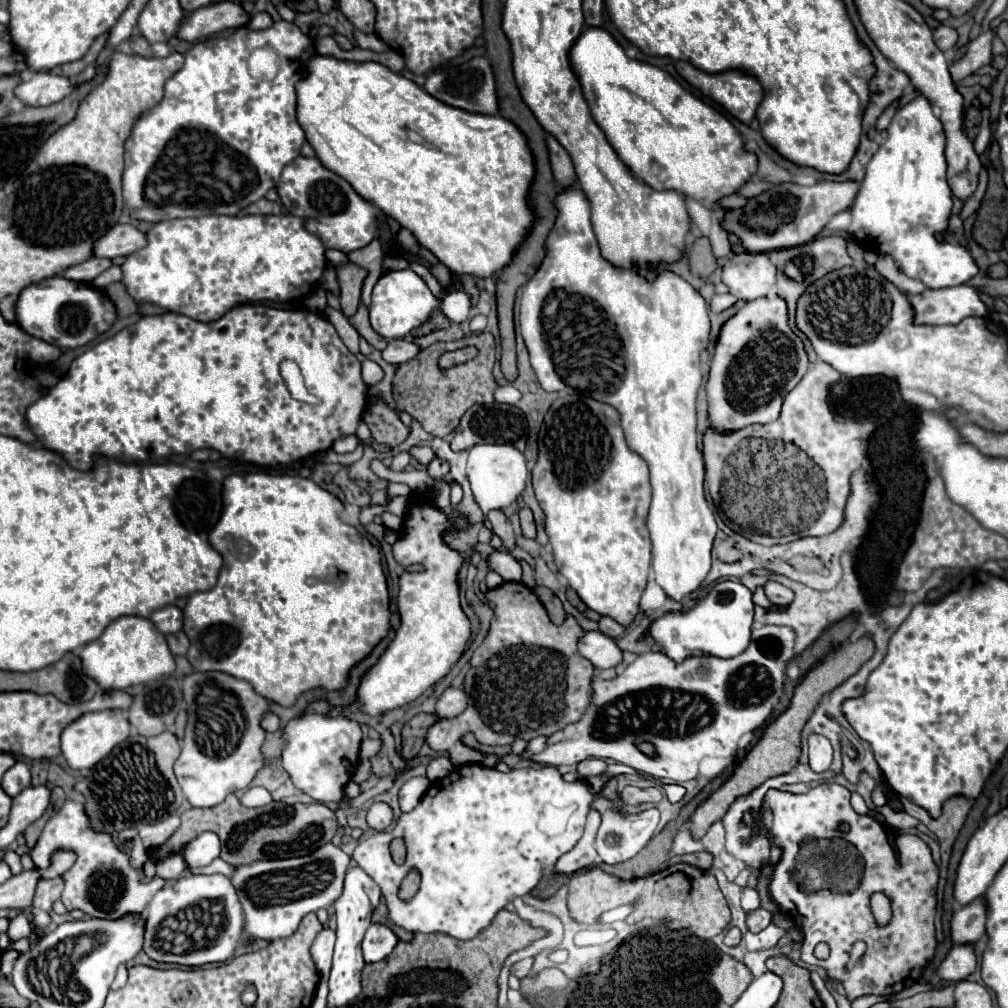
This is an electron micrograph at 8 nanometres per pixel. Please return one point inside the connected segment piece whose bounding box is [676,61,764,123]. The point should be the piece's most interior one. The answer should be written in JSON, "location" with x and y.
{"location":[740,94]}

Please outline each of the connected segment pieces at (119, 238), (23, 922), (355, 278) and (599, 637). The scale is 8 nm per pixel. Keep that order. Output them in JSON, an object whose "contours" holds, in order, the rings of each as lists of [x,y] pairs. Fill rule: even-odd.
{"contours":[[[[116,225],[94,243],[94,257],[120,257],[130,255],[146,245],[146,233],[136,225]]],[[[24,913],[10,919],[10,929],[8,929],[10,941],[18,941],[18,939],[24,939],[28,935],[30,935],[30,925],[28,925],[28,919]]],[[[346,263],[336,269],[338,271],[338,283],[340,283],[340,305],[342,313],[346,317],[352,317],[360,305],[360,295],[362,295],[362,285],[368,277],[368,271],[354,265]]],[[[588,631],[578,643],[578,651],[594,667],[600,667],[600,669],[616,667],[622,663],[622,649],[616,645],[612,637],[598,631]]]]}

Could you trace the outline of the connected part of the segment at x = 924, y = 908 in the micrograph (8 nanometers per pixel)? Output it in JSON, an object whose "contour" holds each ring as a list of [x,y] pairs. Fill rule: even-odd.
{"contour":[[[822,783],[804,795],[768,791],[764,807],[770,807],[774,813],[774,827],[772,827],[774,845],[782,847],[782,859],[778,861],[774,869],[770,895],[780,905],[782,913],[792,917],[794,923],[804,931],[802,961],[808,965],[820,965],[830,973],[832,979],[842,981],[850,999],[856,999],[868,993],[888,997],[920,981],[924,967],[932,961],[936,951],[934,915],[936,915],[938,867],[932,859],[930,847],[916,835],[890,837],[886,829],[874,817],[860,815],[852,809],[850,791],[838,783]],[[874,891],[882,891],[892,903],[894,913],[886,927],[880,927],[872,915],[870,895]],[[856,941],[866,943],[866,953],[850,971],[846,971],[844,967],[848,963],[850,949]],[[818,943],[830,945],[828,959],[816,959],[814,947]]]}

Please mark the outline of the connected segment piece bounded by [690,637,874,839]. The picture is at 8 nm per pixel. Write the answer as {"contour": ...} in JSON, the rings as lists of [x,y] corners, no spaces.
{"contour":[[[866,637],[858,639],[856,643],[848,643],[846,647],[830,653],[818,667],[814,667],[810,673],[806,673],[806,677],[802,679],[802,683],[796,687],[794,697],[792,697],[792,705],[788,711],[784,711],[762,735],[762,739],[756,743],[756,747],[746,755],[746,759],[738,765],[738,769],[734,771],[734,775],[716,791],[712,793],[710,799],[706,799],[696,813],[690,817],[690,833],[694,839],[702,839],[706,835],[706,831],[710,829],[712,823],[720,821],[726,811],[730,809],[730,805],[742,797],[752,793],[756,787],[760,787],[766,779],[770,777],[778,777],[784,773],[790,773],[800,759],[802,747],[800,747],[800,739],[802,739],[802,729],[808,723],[808,719],[812,717],[814,709],[818,707],[820,699],[830,693],[832,689],[836,689],[838,685],[842,685],[848,677],[852,677],[854,673],[858,673],[858,669],[872,657],[874,653],[874,643]]]}

